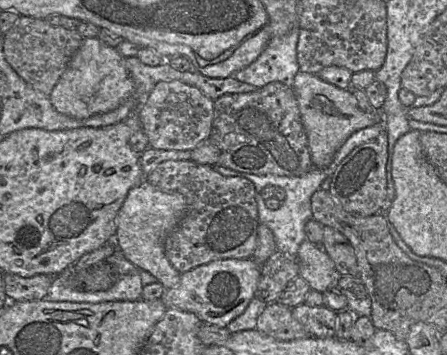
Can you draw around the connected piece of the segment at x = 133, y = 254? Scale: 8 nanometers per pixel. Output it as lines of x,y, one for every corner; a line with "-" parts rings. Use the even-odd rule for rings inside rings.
146,179
139,185
132,188
117,215
117,226
115,233
115,243
122,251
125,258
134,264
138,269
145,270
157,278
163,287
170,289
180,281
181,273
170,263
165,254
165,240
167,236
176,228
186,210
186,199
178,192
167,192
158,189
150,184

